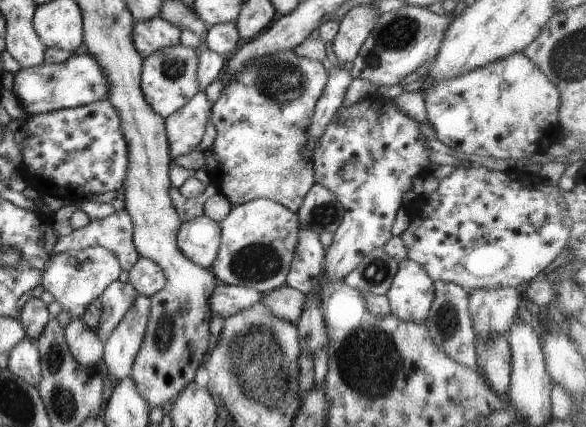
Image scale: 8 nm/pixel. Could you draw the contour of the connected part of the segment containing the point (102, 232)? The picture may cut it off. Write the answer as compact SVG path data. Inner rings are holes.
M124 208L115 210L107 217L90 221L84 228L71 231L67 236L57 237L49 254L103 246L116 255L121 270L129 271L139 257L133 247L132 230L130 215Z

